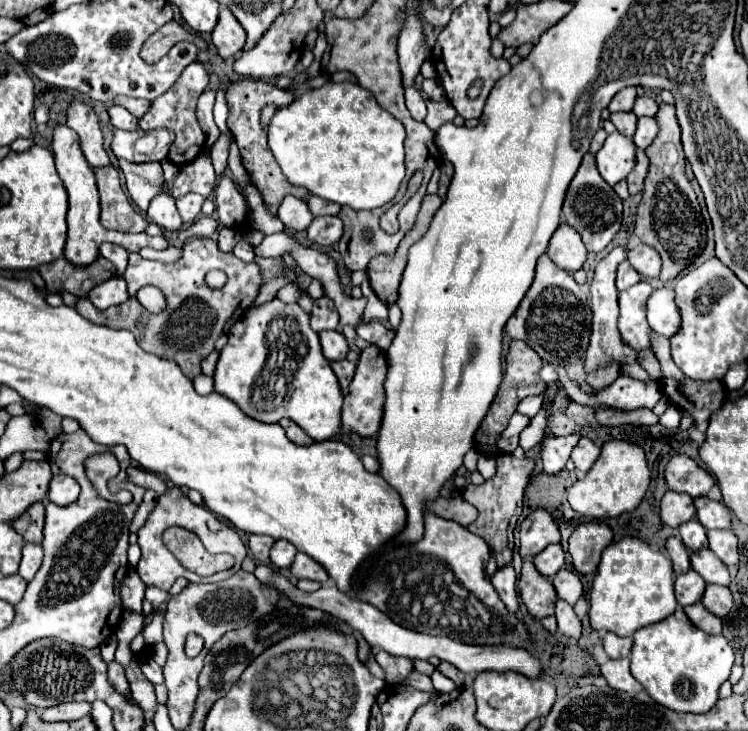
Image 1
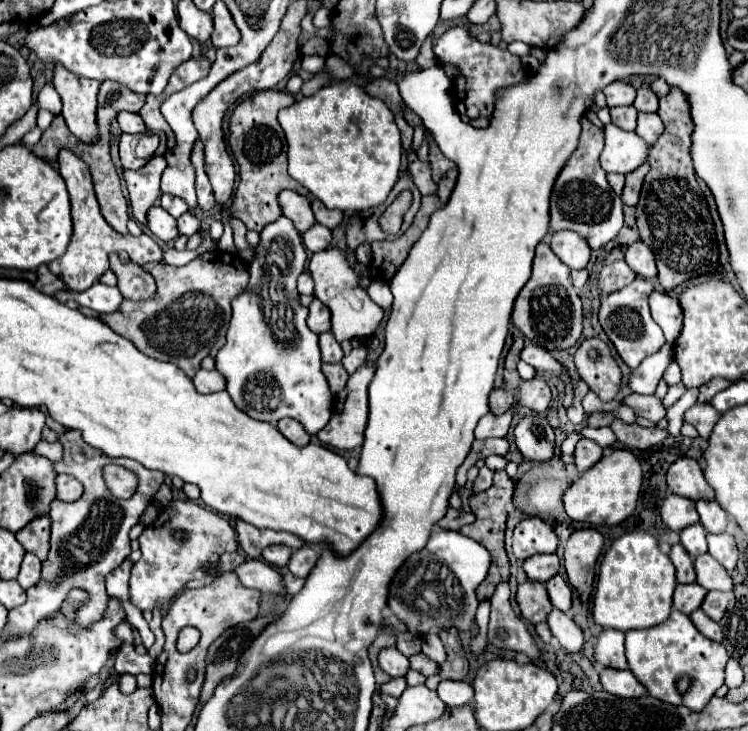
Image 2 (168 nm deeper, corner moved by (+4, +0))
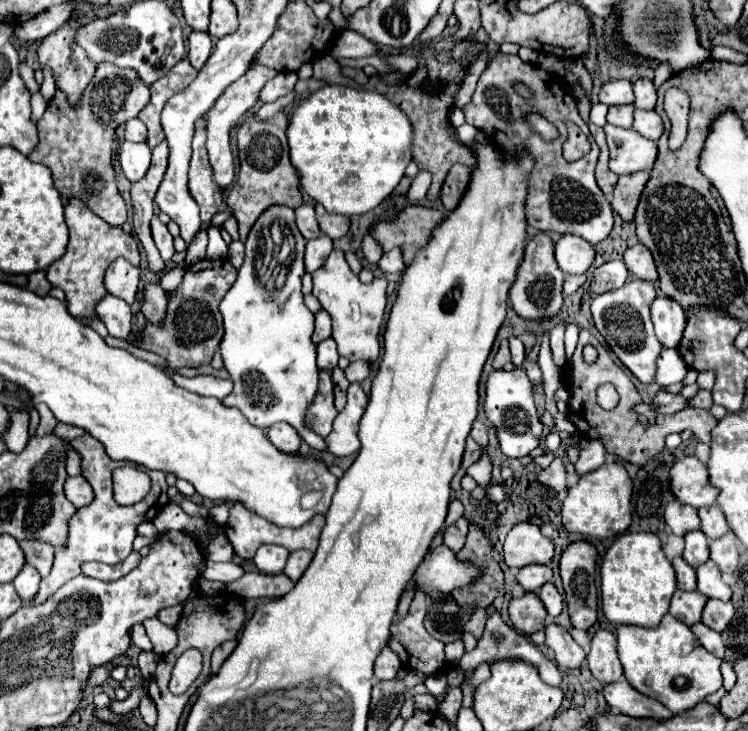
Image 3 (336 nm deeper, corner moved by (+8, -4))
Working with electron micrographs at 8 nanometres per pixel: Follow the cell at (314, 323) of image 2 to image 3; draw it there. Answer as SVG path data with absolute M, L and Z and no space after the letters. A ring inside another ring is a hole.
M322 309L316 313L316 329L314 329L314 335L312 335L312 341L318 345L320 341L328 339L332 335L332 319L330 315Z

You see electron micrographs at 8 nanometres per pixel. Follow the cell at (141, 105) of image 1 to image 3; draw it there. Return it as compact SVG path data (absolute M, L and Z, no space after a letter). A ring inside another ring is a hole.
M100 63L84 97L80 99L80 109L72 109L64 93L56 91L50 99L46 113L40 119L40 143L34 153L28 155L30 161L42 163L52 171L54 185L64 199L76 197L84 205L114 227L122 227L128 219L126 203L116 189L116 177L112 169L112 147L114 131L120 123L136 117L142 107L150 101L150 89L136 77L134 69L120 69L118 65Z

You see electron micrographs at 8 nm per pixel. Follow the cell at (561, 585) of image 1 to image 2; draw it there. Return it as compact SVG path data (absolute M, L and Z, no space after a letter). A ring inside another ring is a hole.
M556 575L546 583L546 587L548 587L548 595L550 595L552 605L556 609L560 609L560 611L568 611L570 605L572 605L572 589L570 589L570 585L560 575Z

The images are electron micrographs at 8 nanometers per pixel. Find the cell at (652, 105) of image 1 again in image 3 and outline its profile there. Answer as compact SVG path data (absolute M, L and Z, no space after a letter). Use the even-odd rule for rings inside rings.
M638 79L634 83L634 95L636 95L636 101L634 101L636 107L654 109L654 105L656 105L656 87L650 79Z

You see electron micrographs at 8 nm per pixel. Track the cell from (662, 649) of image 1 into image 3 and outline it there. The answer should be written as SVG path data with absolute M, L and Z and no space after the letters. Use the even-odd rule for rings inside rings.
M666 613L658 627L640 629L634 625L618 627L618 657L622 661L624 679L642 695L658 699L672 713L682 713L704 701L706 695L722 687L720 659L708 653L688 625ZM684 645L692 645L690 653L682 653Z

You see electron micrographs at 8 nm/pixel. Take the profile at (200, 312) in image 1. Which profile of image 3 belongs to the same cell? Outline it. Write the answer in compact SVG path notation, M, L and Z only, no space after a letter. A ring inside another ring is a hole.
M228 259L218 261L200 261L194 267L188 267L184 281L176 291L170 293L168 313L164 325L148 325L142 333L142 339L136 343L142 349L154 351L168 361L170 369L178 367L200 367L208 365L222 341L222 315L218 305L226 291L236 281L236 269Z

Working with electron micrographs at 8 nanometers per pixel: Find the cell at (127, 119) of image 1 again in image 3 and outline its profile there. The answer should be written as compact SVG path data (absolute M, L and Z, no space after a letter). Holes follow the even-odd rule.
M130 119L126 123L126 141L132 141L132 143L140 143L140 141L146 141L146 125L140 123L138 119Z

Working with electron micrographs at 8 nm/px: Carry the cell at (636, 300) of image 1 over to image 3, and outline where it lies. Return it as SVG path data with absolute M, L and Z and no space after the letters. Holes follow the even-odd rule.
M632 279L632 281L624 283L620 289L612 289L608 293L596 295L596 299L592 301L592 317L594 317L596 329L606 339L610 349L618 355L618 359L644 385L654 383L656 357L662 351L662 345L656 339L654 327L650 321L650 305L654 299L656 299L656 289L650 281Z

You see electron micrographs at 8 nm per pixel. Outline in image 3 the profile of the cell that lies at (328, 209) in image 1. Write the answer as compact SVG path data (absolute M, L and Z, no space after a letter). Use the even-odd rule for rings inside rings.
M316 205L316 219L322 229L330 239L340 239L348 233L350 229L350 219L344 215L330 215L322 205Z

